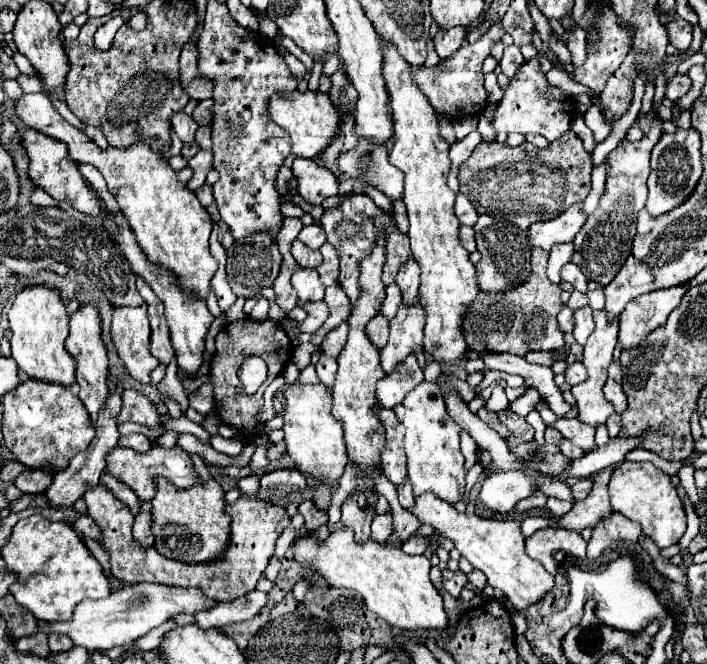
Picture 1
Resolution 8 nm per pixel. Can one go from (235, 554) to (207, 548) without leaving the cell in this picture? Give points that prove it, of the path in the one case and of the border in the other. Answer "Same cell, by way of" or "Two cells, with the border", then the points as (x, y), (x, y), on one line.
Two cells, with the border (169, 558), (192, 565), (221, 559), (230, 544), (230, 521), (232, 521), (231, 516), (225, 512)

